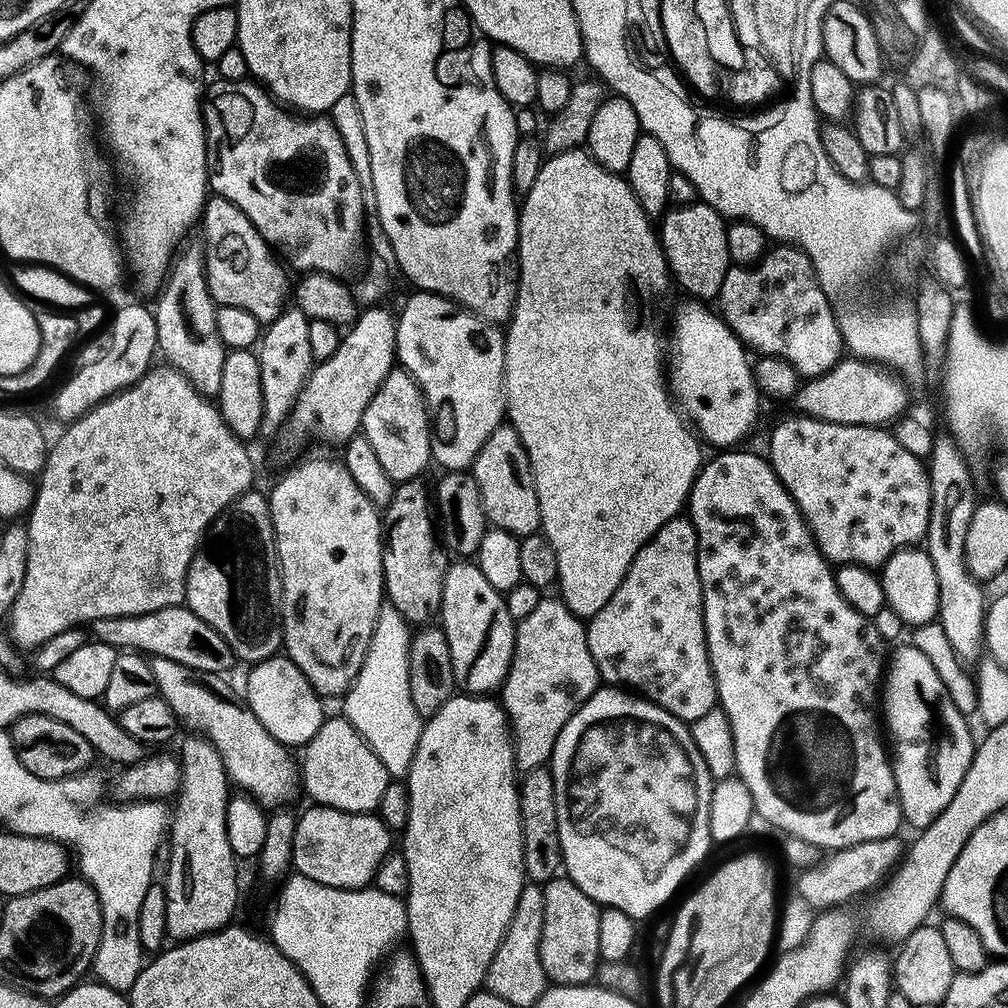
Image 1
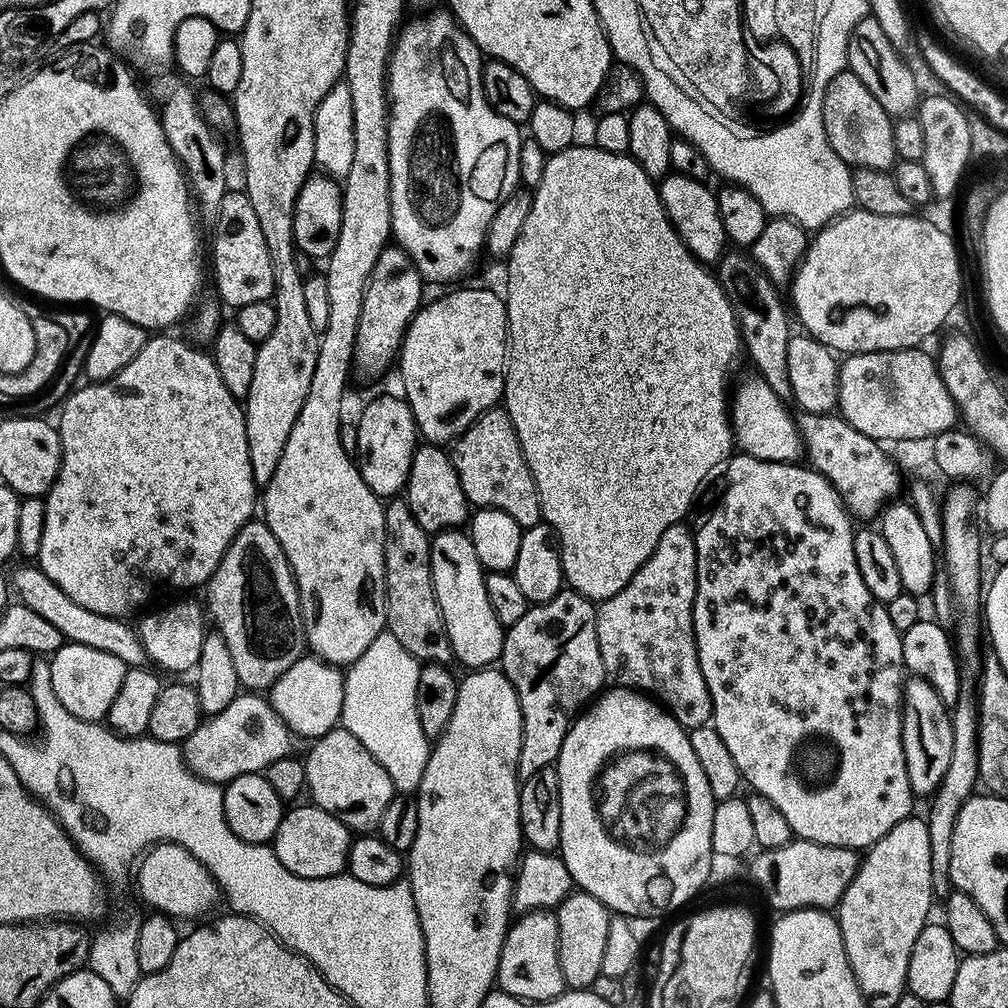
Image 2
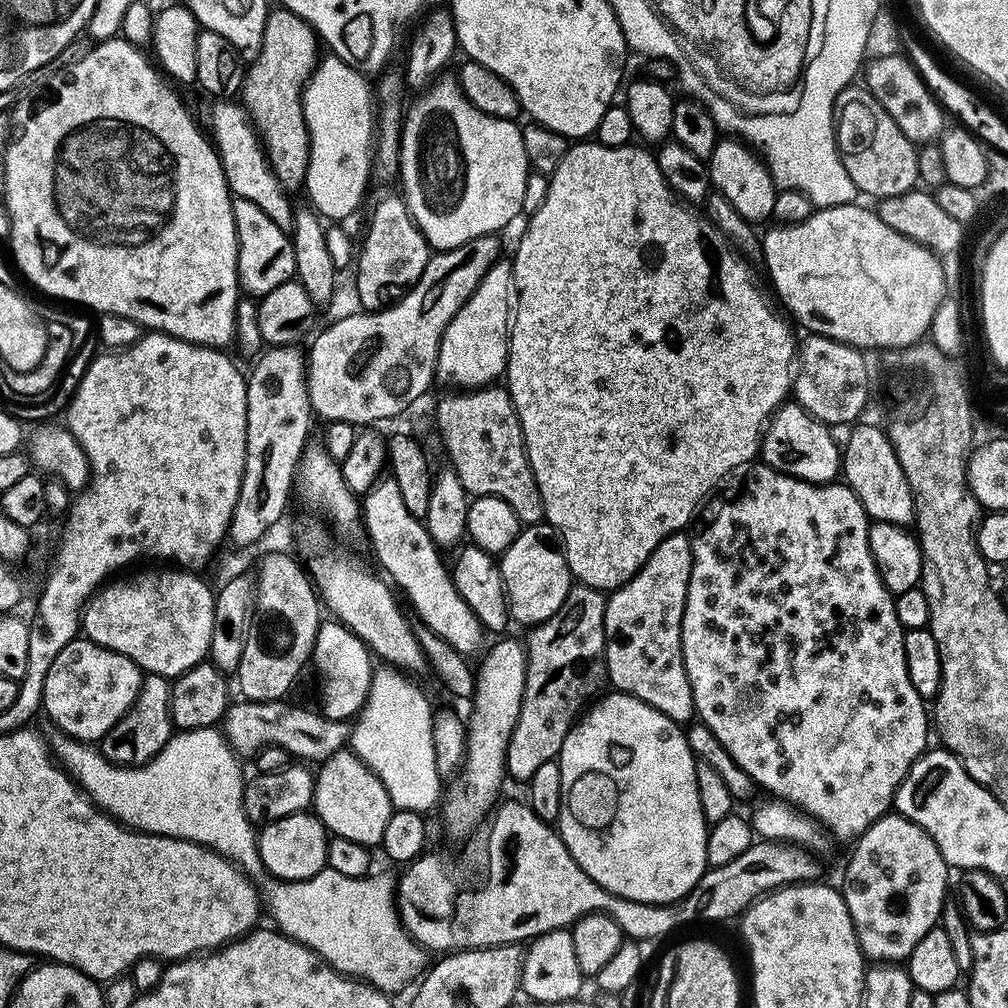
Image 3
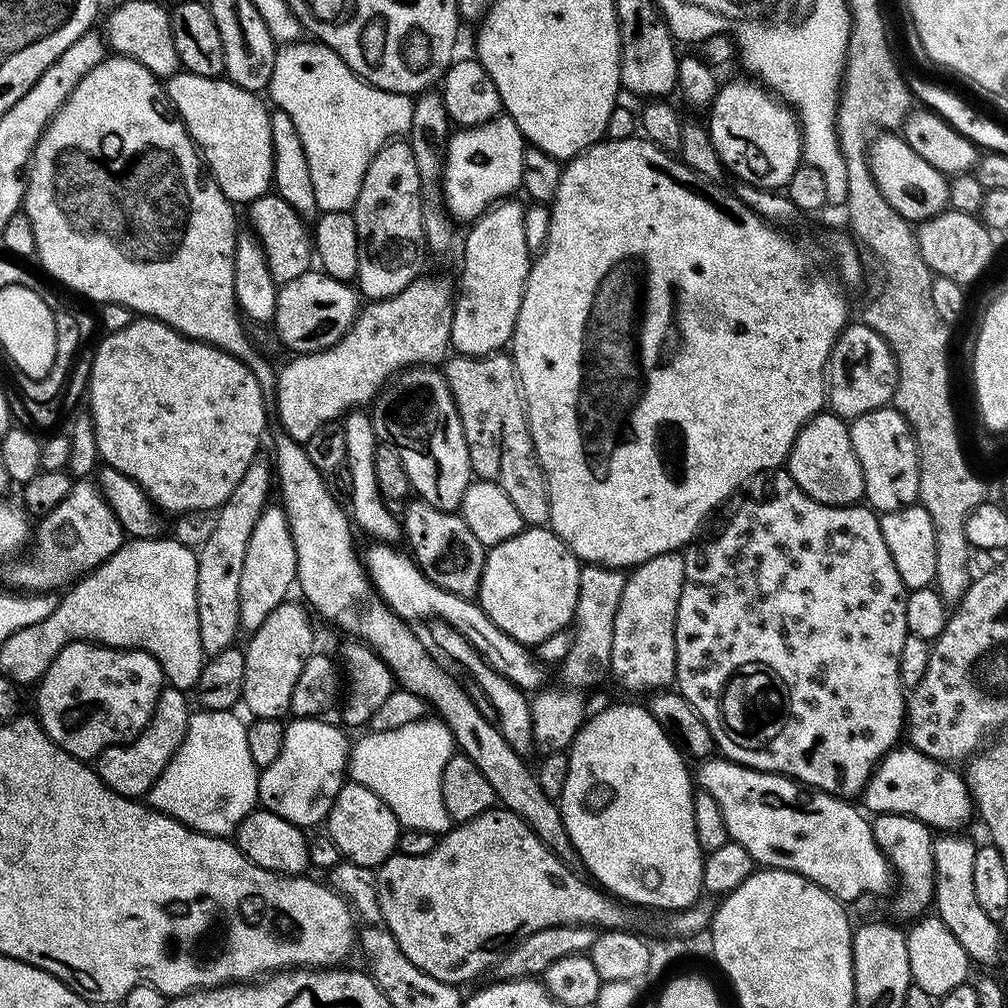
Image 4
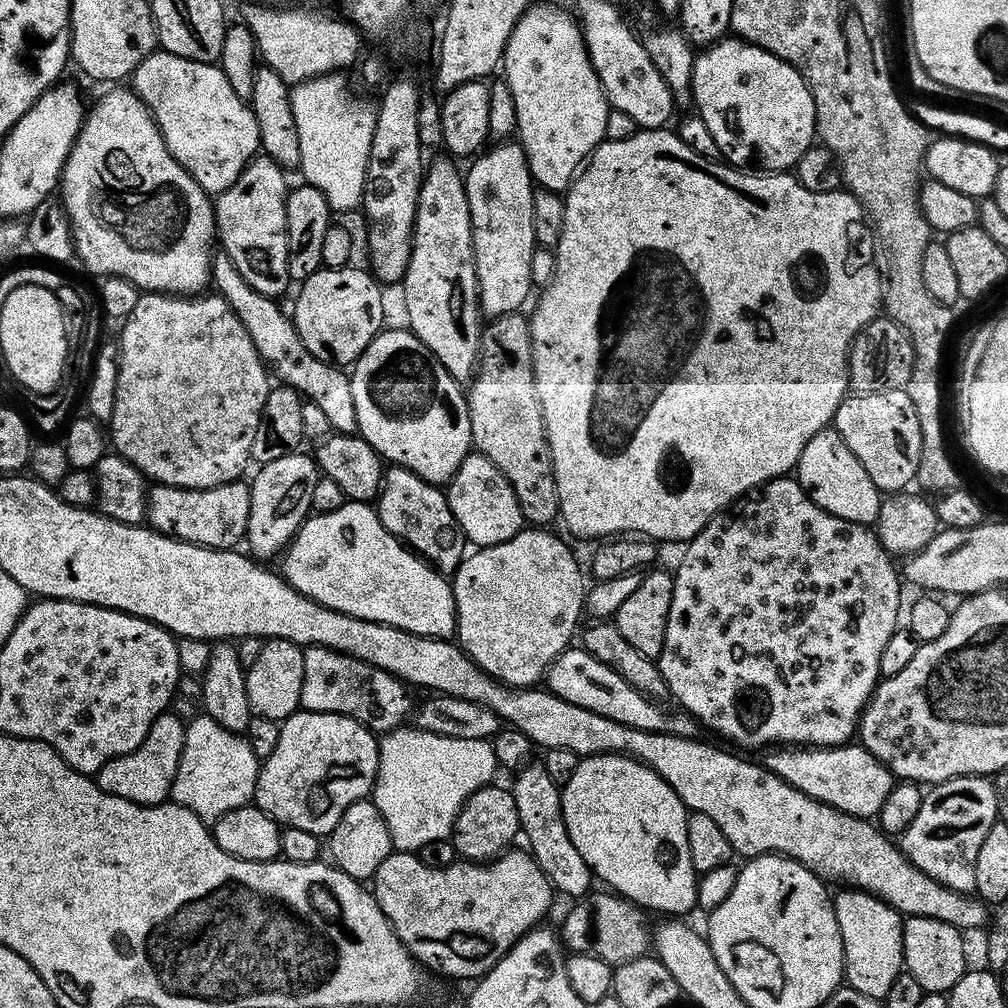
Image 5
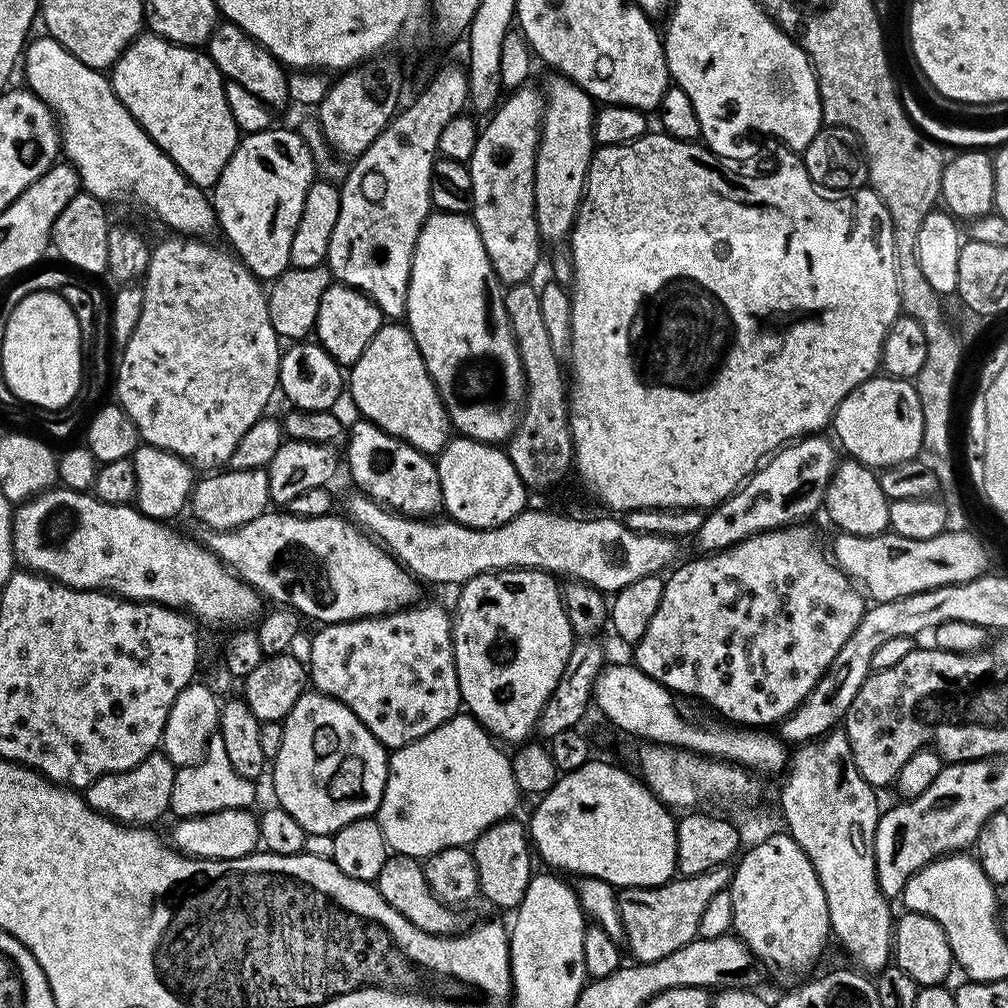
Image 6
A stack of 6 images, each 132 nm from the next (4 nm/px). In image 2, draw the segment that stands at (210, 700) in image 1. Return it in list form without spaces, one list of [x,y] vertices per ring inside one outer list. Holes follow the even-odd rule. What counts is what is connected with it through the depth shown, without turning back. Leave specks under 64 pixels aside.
[[[39,570],[28,572],[24,576],[24,589],[18,596],[19,603],[24,604],[34,614],[42,614],[50,626],[62,630],[65,641],[70,644],[94,646],[94,650],[106,650],[106,654],[114,654],[114,658],[122,658],[126,666],[140,666],[145,663],[146,655],[143,650],[137,629],[128,625],[127,619],[106,614],[94,614],[94,610],[86,610],[86,606],[78,606],[74,598],[70,598],[46,574]]]

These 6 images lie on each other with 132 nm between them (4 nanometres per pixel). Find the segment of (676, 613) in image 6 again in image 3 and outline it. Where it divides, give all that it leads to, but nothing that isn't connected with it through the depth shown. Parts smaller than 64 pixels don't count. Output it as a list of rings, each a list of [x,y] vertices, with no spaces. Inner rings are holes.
[[[759,467],[751,469],[753,472],[744,484],[744,493],[737,500],[730,501],[697,536],[691,537],[692,569],[685,608],[678,616],[678,652],[684,658],[684,669],[690,678],[699,723],[706,725],[714,738],[726,746],[730,758],[734,758],[734,762],[738,762],[738,766],[742,766],[742,770],[746,770],[763,791],[765,788],[775,799],[799,808],[817,820],[820,827],[835,839],[837,836],[840,840],[852,842],[890,812],[902,778],[929,747],[930,712],[924,709],[925,697],[914,690],[906,670],[906,630],[898,622],[894,593],[882,582],[870,554],[870,517],[862,502],[843,482],[811,484],[809,480],[799,480],[776,468]]]

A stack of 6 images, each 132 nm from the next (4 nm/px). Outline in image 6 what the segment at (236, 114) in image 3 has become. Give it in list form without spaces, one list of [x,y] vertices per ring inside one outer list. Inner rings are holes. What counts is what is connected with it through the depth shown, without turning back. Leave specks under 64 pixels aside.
[[[141,34],[117,58],[110,69],[110,79],[114,94],[130,110],[130,114],[146,130],[146,134],[166,153],[196,185],[209,189],[216,184],[225,169],[226,162],[233,156],[239,144],[240,131],[226,100],[225,80],[207,53],[194,48],[184,48],[172,44],[161,36]]]

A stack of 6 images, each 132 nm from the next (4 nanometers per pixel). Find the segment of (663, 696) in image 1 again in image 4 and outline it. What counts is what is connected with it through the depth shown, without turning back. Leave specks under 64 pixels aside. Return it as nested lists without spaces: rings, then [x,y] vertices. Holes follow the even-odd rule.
[[[667,552],[639,564],[625,579],[622,602],[614,618],[614,642],[612,643],[611,679],[617,680],[628,692],[651,694],[664,690],[676,679],[676,633],[670,614],[674,614],[681,600],[685,584],[685,560],[680,552]]]

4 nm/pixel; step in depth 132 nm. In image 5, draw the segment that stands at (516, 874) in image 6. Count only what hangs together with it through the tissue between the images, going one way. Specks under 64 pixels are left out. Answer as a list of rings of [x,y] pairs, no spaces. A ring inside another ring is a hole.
[[[490,783],[485,788],[474,790],[474,794],[470,794],[467,802],[460,807],[450,837],[457,857],[473,862],[495,860],[513,847],[512,839],[515,836],[521,835],[518,811],[511,791],[507,787],[496,787],[495,783]]]

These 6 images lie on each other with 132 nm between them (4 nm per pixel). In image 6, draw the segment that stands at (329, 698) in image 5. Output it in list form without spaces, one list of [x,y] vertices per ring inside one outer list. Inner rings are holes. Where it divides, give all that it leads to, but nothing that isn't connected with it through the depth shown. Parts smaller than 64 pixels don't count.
[[[424,603],[384,616],[325,624],[306,655],[311,687],[342,702],[389,750],[438,730],[462,708],[452,649],[452,616],[440,604]]]

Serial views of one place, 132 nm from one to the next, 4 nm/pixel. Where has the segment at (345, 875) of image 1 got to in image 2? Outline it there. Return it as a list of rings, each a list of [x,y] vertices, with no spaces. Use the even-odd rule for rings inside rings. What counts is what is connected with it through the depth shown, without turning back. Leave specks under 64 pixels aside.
[[[311,802],[304,803],[289,807],[276,831],[274,847],[282,866],[302,878],[341,875],[348,862],[348,848],[352,845],[353,833],[334,814],[317,808]]]

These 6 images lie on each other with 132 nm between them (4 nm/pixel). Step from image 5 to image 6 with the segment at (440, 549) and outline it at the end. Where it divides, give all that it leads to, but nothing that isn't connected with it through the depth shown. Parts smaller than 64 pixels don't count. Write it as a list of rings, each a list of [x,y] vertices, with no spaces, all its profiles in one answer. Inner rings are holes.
[[[363,418],[349,427],[344,450],[350,476],[363,495],[404,516],[426,518],[443,505],[438,467],[425,452],[396,439]]]

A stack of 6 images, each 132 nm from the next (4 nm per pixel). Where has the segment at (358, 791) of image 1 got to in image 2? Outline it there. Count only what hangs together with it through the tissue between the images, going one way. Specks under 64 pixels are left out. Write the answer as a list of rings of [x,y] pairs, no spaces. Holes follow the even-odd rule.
[[[337,726],[331,728],[326,735],[311,741],[312,749],[308,756],[303,757],[306,792],[312,795],[309,796],[311,803],[317,808],[334,814],[349,829],[364,834],[379,825],[386,806],[392,800],[394,789],[390,774],[380,765],[369,745],[352,732],[355,731]]]

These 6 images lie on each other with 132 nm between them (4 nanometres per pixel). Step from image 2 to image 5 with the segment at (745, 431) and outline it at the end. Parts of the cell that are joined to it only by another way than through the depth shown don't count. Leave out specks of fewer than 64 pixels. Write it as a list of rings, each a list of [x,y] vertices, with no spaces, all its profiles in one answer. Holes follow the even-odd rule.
[[[835,427],[824,428],[814,434],[810,442],[806,442],[806,450],[802,450],[798,458],[794,476],[804,488],[805,494],[822,510],[838,518],[846,518],[846,522],[875,525],[882,493],[874,486],[874,482],[870,482],[866,466],[862,466],[862,462],[854,458],[854,450],[846,446],[842,434],[838,434]]]

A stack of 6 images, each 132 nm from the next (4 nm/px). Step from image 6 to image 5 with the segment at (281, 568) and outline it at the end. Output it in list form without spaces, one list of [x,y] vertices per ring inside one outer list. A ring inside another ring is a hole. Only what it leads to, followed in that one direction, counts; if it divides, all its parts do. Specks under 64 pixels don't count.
[[[348,500],[338,510],[330,510],[329,512],[318,512],[309,515],[304,525],[296,531],[296,537],[293,538],[291,544],[288,545],[283,553],[284,569],[282,575],[288,581],[290,586],[294,586],[296,590],[302,594],[306,594],[312,600],[330,608],[338,610],[342,614],[350,614],[354,618],[362,618],[370,622],[382,622],[390,626],[398,626],[407,632],[413,632],[419,636],[439,636],[448,638],[455,633],[456,630],[456,599],[452,593],[452,585],[447,575],[441,574],[428,562],[421,558],[412,548],[405,546],[393,533],[388,532],[386,526],[383,525],[379,518],[379,514],[374,510],[373,505],[368,502],[359,500]]]

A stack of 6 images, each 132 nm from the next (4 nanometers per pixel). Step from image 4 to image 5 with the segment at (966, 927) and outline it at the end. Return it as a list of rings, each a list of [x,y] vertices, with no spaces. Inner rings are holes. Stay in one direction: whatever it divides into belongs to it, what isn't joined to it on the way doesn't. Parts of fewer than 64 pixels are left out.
[[[959,776],[929,787],[921,809],[898,836],[898,847],[918,870],[955,892],[975,893],[974,862],[990,826],[998,823],[996,785],[987,776]]]

